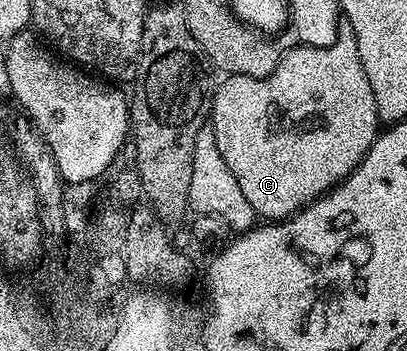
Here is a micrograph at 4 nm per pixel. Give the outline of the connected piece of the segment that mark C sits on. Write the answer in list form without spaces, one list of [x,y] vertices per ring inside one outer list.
[[[345,16],[339,17],[338,38],[334,44],[327,47],[298,44],[295,47],[295,50],[287,49],[283,53],[276,68],[266,78],[253,78],[239,74],[223,77],[221,79],[223,82],[217,83],[214,92],[214,105],[210,107],[208,124],[214,129],[216,148],[220,148],[220,156],[224,158],[224,164],[228,164],[228,172],[232,172],[232,176],[236,176],[236,184],[240,184],[240,192],[244,192],[244,197],[248,199],[248,204],[252,204],[255,215],[262,220],[281,220],[292,214],[297,214],[303,206],[314,202],[338,185],[339,182],[343,182],[361,164],[380,133],[376,96],[372,96],[372,84],[368,84],[368,76],[364,76],[364,64],[360,64],[360,52],[356,48],[356,40],[349,20]]]

